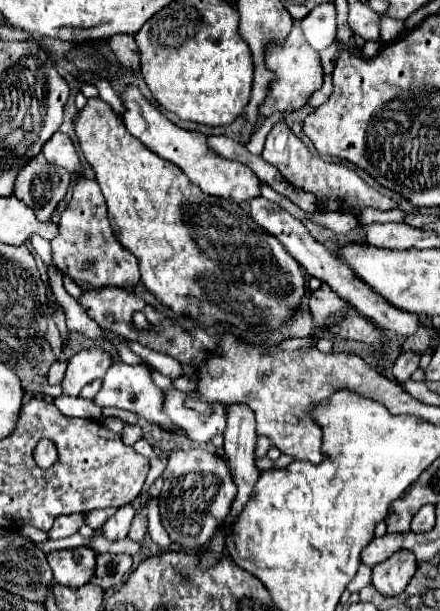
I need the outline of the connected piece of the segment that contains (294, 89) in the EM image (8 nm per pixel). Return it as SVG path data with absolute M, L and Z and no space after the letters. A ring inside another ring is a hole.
M294 26L290 34L284 38L284 42L270 44L266 48L266 68L274 74L274 80L268 86L266 100L260 104L262 114L272 114L276 110L282 110L284 114L298 110L306 106L308 96L312 96L322 86L322 64L318 52L306 42L300 26Z

